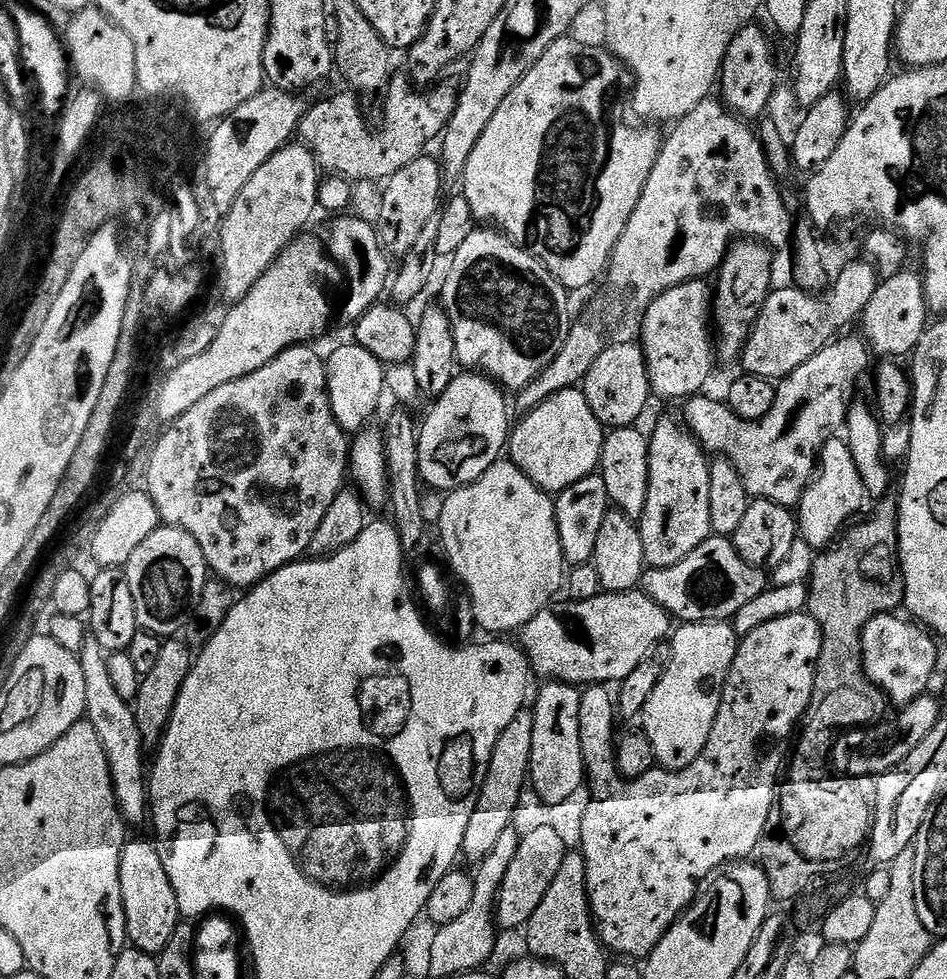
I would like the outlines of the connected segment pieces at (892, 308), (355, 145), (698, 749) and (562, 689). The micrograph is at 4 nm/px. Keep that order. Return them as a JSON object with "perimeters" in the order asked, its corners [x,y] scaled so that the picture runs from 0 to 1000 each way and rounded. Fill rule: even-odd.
{"perimeters":[[[[956,276],[930,285],[923,296],[923,304],[919,304],[919,313],[914,313],[910,324],[912,343],[917,351],[929,366],[958,365],[969,353],[976,336],[981,334],[982,320],[980,309],[976,306],[976,288],[970,281]]],[[[415,81],[409,87],[405,102],[405,124],[401,127],[401,132],[396,135],[393,131],[384,128],[384,116],[380,112],[380,106],[371,93],[359,94],[356,98],[351,98],[347,102],[338,102],[334,107],[326,109],[322,113],[317,126],[316,142],[334,159],[334,166],[347,181],[359,181],[363,184],[377,186],[377,184],[401,184],[409,186],[413,180],[420,178],[424,170],[433,170],[441,160],[449,158],[452,146],[464,144],[469,137],[469,131],[475,125],[479,116],[482,99],[484,97],[480,89],[461,85],[451,92],[440,92],[430,81]]],[[[766,635],[763,637],[718,637],[717,640],[709,647],[707,659],[710,663],[705,666],[705,674],[703,670],[703,677],[701,678],[701,686],[695,693],[695,701],[691,701],[691,705],[686,709],[686,713],[682,717],[678,728],[678,747],[684,753],[686,762],[693,771],[693,778],[696,783],[700,784],[702,789],[719,789],[724,782],[729,782],[729,778],[733,778],[733,774],[737,774],[737,770],[741,770],[741,766],[746,762],[746,758],[750,754],[750,746],[754,742],[754,733],[758,733],[758,725],[762,717],[762,709],[765,708],[765,699],[769,695],[769,685],[777,671],[777,663],[779,661],[779,651],[777,645],[773,642],[772,636]]],[[[579,697],[574,704],[566,711],[566,724],[561,724],[562,761],[556,788],[560,790],[560,805],[566,808],[566,813],[574,821],[596,821],[608,808],[616,806],[619,801],[617,791],[617,775],[614,770],[612,743],[610,729],[612,728],[612,707],[599,699]]]]}

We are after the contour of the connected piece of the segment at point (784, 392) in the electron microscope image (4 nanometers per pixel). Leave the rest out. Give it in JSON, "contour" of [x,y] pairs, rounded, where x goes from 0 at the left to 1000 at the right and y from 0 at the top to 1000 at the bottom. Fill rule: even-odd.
{"contour":[[[888,342],[873,351],[855,370],[847,370],[838,382],[818,393],[819,406],[817,415],[813,415],[813,423],[804,429],[780,429],[771,420],[768,412],[751,409],[748,402],[730,406],[721,414],[722,429],[725,440],[730,442],[736,454],[744,463],[755,464],[769,470],[781,486],[784,496],[790,502],[791,508],[799,511],[812,511],[828,519],[839,520],[848,509],[849,503],[857,493],[864,478],[864,467],[875,448],[892,436],[895,427],[895,414],[900,399],[908,388],[908,383],[917,376],[917,355],[904,343]]]}

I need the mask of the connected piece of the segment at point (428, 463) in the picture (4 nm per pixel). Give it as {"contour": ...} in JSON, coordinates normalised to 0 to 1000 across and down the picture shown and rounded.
{"contour":[[[486,382],[471,394],[471,398],[455,414],[456,417],[449,427],[448,433],[442,434],[444,447],[444,489],[453,499],[464,501],[472,505],[482,498],[490,498],[499,494],[517,476],[529,469],[539,444],[536,433],[536,413],[532,410],[533,401],[527,392],[516,388],[510,382]]]}

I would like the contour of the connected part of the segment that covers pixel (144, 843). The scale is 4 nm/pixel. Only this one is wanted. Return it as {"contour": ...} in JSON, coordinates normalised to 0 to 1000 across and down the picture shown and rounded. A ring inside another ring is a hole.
{"contour":[[[136,857],[132,861],[127,873],[127,908],[133,934],[134,963],[148,972],[168,974],[187,955],[189,948],[186,947],[192,943],[192,937],[188,917],[184,917],[184,905],[180,905],[175,885],[171,885],[168,865],[156,858]]]}

